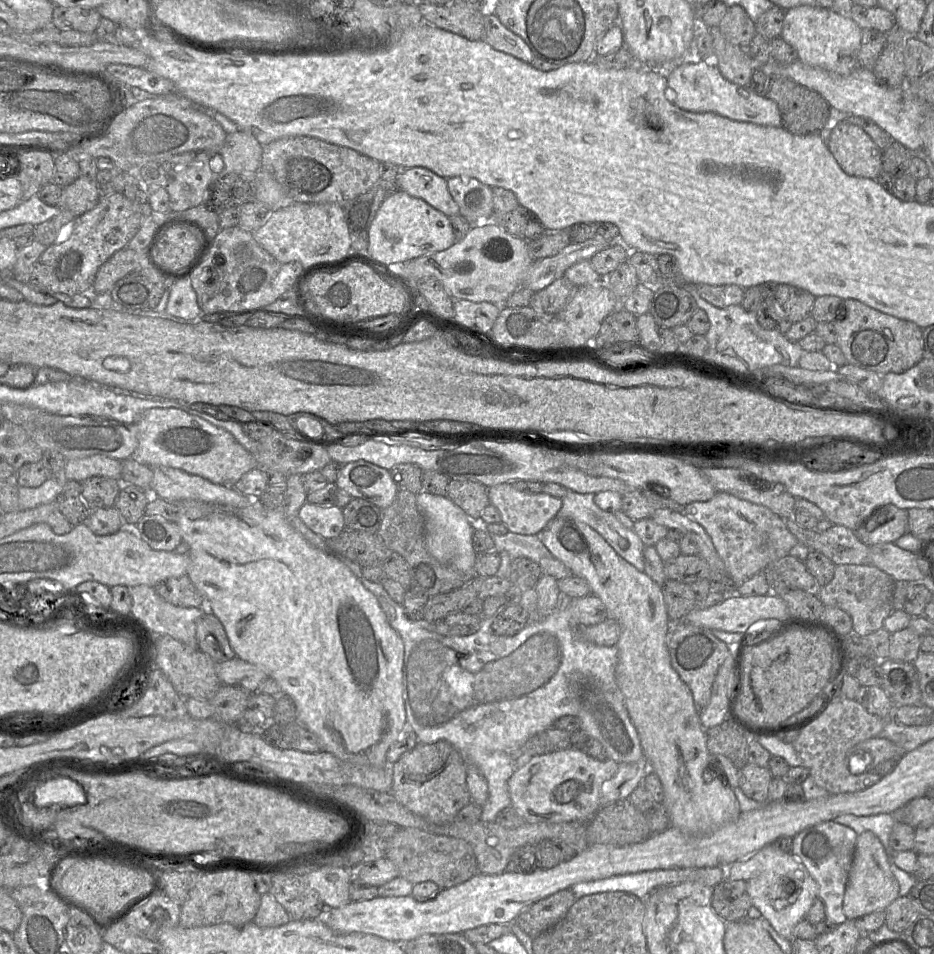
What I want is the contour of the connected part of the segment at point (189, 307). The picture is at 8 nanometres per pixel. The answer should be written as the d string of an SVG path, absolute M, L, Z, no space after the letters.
M189 278L174 282L170 290L167 288L155 310L185 320L198 320L203 314Z

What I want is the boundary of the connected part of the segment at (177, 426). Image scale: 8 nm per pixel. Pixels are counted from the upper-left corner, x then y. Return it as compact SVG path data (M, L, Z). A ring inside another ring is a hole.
M148 409L133 424L137 426L138 446L130 458L139 464L180 469L220 485L233 485L257 467L252 453L228 431L182 410Z

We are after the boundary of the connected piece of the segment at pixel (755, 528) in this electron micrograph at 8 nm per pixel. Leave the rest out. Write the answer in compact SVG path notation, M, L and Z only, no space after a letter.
M726 492L702 502L692 502L682 512L703 527L726 565L727 574L740 586L772 562L787 555L799 542L787 528L784 519L769 508L739 499Z

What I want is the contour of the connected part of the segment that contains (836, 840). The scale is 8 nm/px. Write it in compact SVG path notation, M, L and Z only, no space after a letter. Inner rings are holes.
M833 820L808 827L795 835L791 853L802 862L818 884L818 898L825 905L826 918L836 925L847 920L843 912L843 898L852 864L858 834L850 827Z

